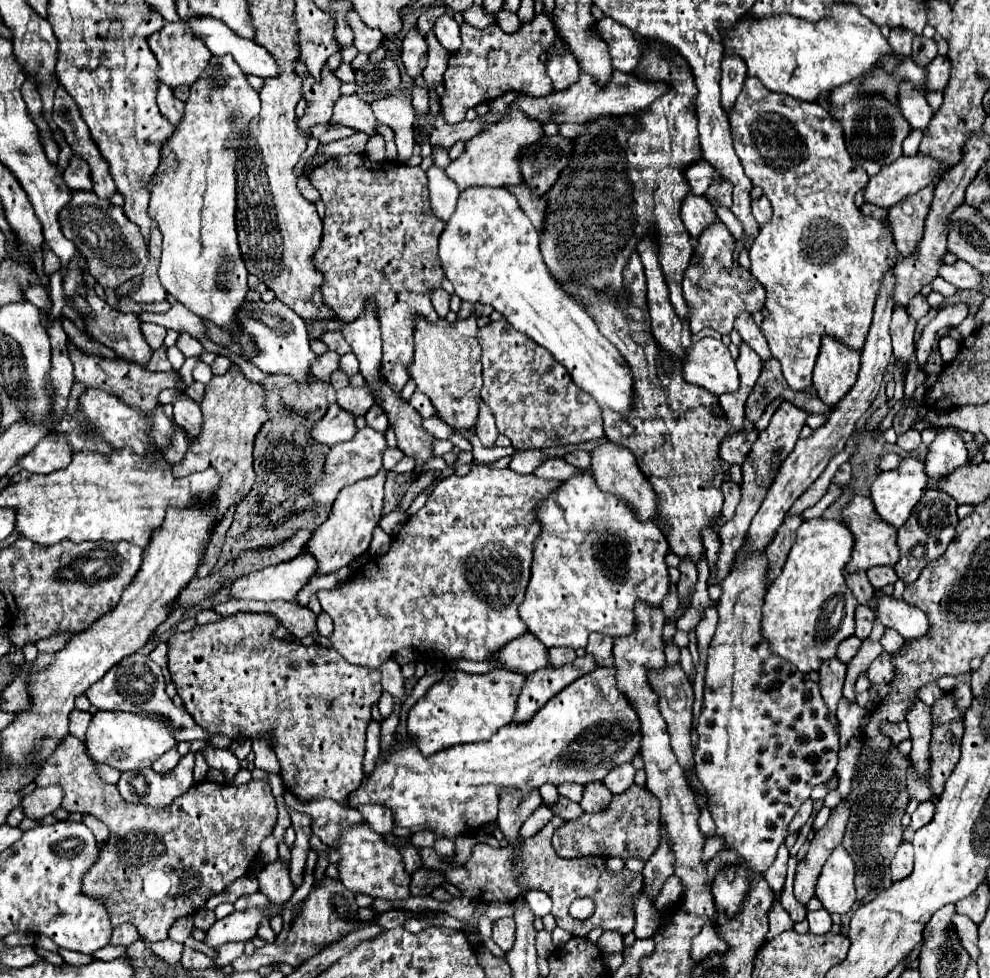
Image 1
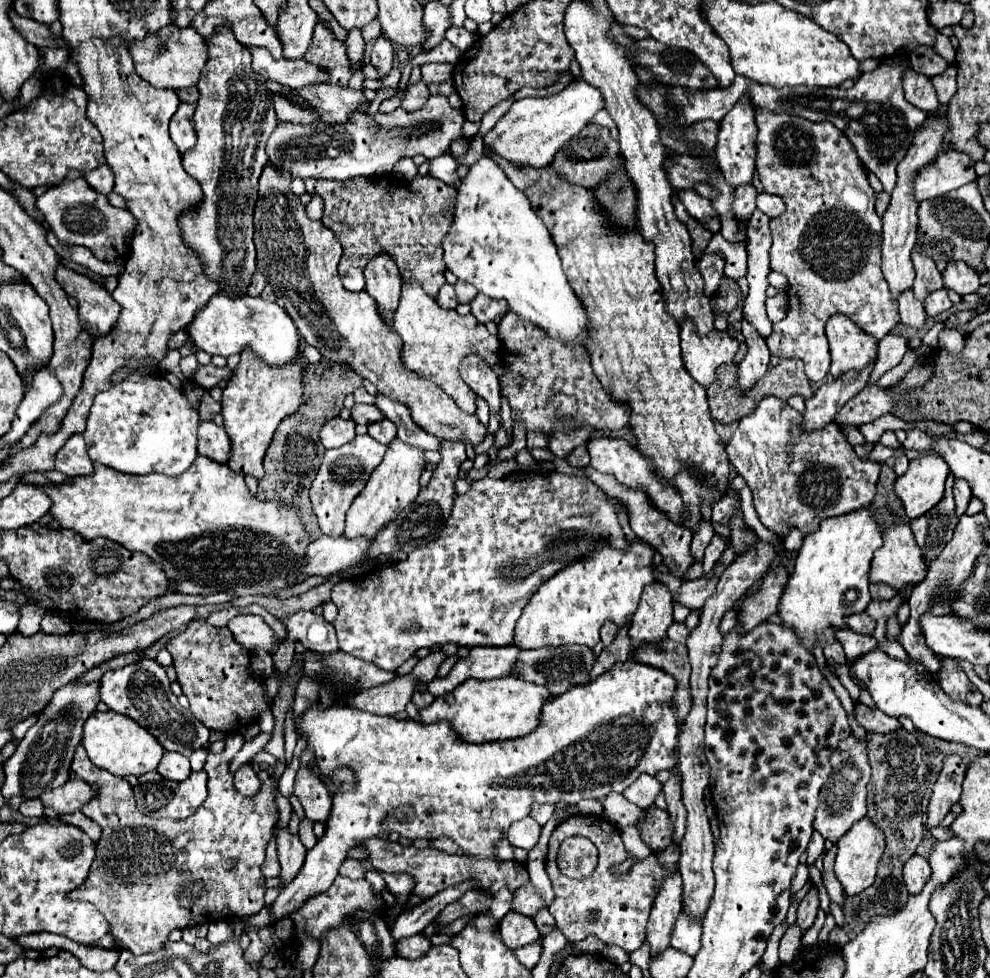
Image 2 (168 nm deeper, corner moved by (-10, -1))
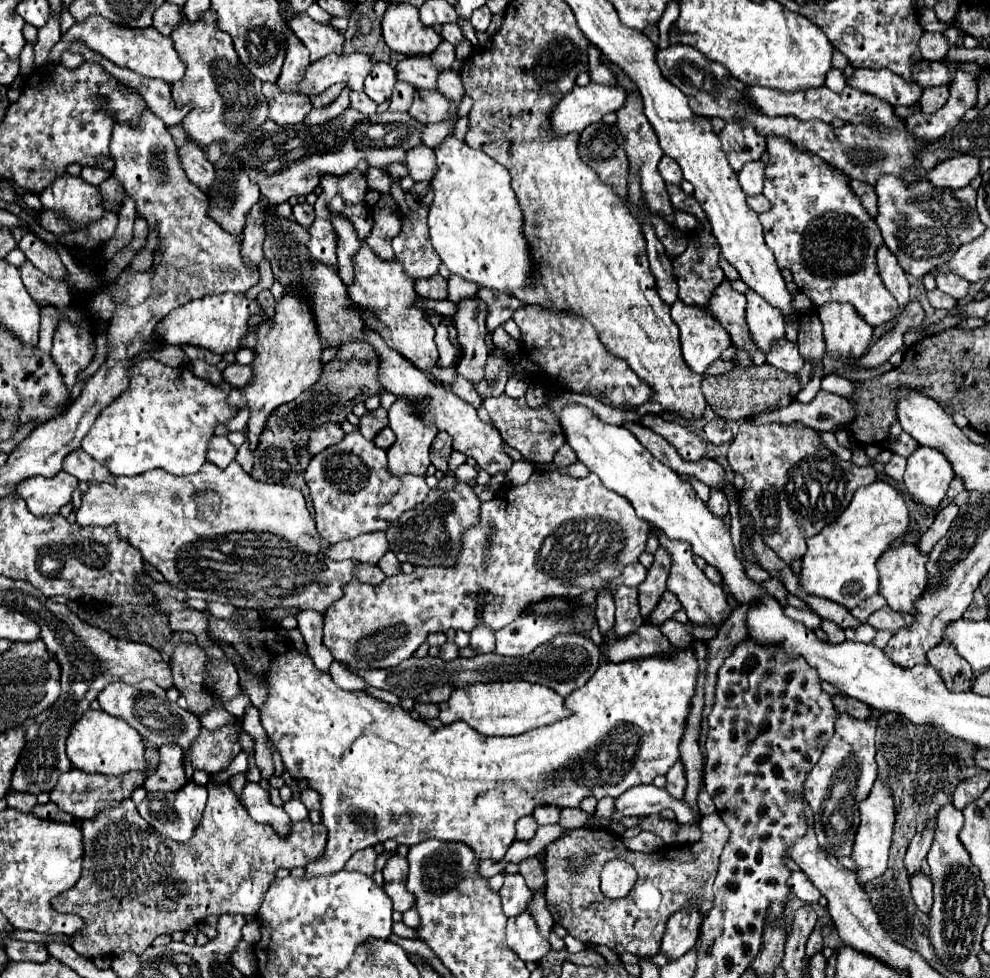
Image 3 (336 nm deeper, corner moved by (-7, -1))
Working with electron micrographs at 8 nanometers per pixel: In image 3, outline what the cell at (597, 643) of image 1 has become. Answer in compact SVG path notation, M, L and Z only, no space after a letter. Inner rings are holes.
M611 594L599 596L599 602L597 602L597 624L599 624L599 632L603 636L607 636L607 632L613 630L615 604L613 604L613 596Z

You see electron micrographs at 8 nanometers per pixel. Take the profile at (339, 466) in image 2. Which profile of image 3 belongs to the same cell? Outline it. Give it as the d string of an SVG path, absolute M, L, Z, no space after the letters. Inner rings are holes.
M361 432L345 434L341 442L315 454L307 466L305 480L311 490L317 532L329 544L349 540L365 532L385 530L405 510L419 504L429 492L425 478L393 478L387 472L385 450L363 438ZM395 494L405 494L405 500L389 500Z

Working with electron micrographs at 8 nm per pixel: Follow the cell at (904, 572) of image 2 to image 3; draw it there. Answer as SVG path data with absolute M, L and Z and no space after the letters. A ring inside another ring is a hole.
M901 544L897 548L887 548L887 552L883 552L883 556L879 556L879 564L877 564L877 572L879 572L879 594L887 600L887 604L893 610L899 612L913 612L913 602L923 594L925 586L927 586L927 570L925 570L925 562L927 562L927 554L919 552L919 548L915 544Z

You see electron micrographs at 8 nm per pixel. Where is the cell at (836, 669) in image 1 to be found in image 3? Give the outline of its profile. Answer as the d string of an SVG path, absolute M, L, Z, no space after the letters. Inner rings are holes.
M823 620L823 622L821 622L821 628L823 628L823 632L827 634L827 642L831 642L831 644L845 642L845 632L843 632L835 622Z

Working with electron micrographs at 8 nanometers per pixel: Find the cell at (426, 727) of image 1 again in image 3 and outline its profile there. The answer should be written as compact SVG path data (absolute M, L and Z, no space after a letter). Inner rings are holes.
M523 680L495 682L495 684L471 684L471 688L455 688L449 700L439 704L439 720L443 724L463 720L483 736L517 736L533 728L541 728L559 722L569 716L563 706L563 698L541 686Z

